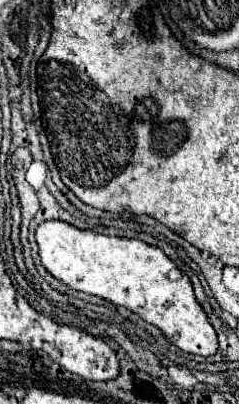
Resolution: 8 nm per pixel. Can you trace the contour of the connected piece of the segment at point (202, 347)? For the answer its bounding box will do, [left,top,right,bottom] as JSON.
[35,220,217,356]

